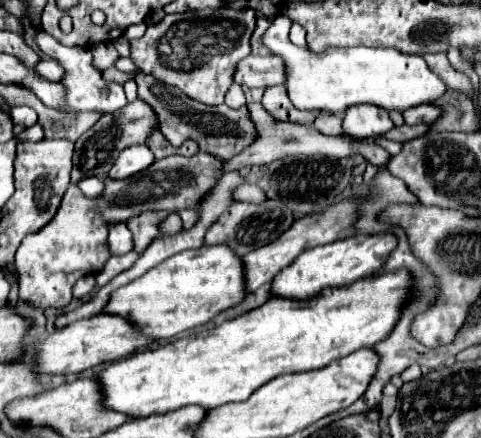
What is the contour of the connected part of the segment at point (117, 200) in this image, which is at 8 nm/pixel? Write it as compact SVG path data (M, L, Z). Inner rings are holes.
M198 152L192 158L174 154L152 162L152 166L132 178L104 178L104 194L100 194L100 198L84 198L78 186L70 186L56 216L36 234L28 234L16 250L20 298L34 308L66 308L72 300L74 282L86 274L100 272L112 256L108 254L106 240L108 222L128 222L128 218L144 210L178 212L194 208L222 176L220 166L222 162L206 152Z

